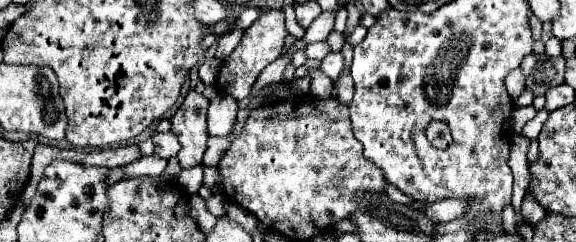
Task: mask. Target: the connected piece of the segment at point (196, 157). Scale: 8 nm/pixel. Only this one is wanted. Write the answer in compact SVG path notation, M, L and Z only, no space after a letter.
M190 89L184 103L170 119L172 133L178 137L182 145L178 153L182 167L194 167L202 163L206 141L210 137L206 129L206 109L208 109L208 99Z

